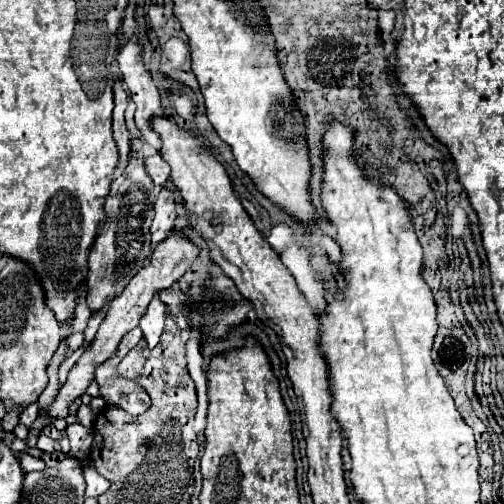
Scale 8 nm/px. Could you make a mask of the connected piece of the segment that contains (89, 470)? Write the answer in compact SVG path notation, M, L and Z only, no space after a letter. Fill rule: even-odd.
M84 460L84 478L86 478L86 496L100 496L110 488L110 482L102 478L90 460Z

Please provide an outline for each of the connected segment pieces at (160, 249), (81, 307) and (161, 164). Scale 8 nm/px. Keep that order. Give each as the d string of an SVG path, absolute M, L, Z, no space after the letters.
M176 228L170 232L170 236L168 236L166 240L162 240L162 242L154 248L152 258L150 258L150 260L138 270L138 274L126 284L126 288L122 290L122 294L112 300L110 310L108 310L108 316L106 316L104 322L100 324L100 330L98 330L98 334L96 334L96 340L92 342L90 348L86 348L86 352L82 354L82 358L80 358L80 360L74 364L74 368L70 370L66 384L60 388L60 392L58 392L54 404L50 406L50 412L46 412L46 416L36 418L36 422L30 426L30 436L28 436L28 442L26 442L28 448L36 448L38 434L40 434L40 430L46 426L46 420L48 420L48 418L66 418L66 416L68 416L68 404L70 404L74 398L78 398L78 396L82 396L82 394L86 392L88 384L94 380L94 368L96 368L98 364L102 364L104 360L108 360L108 358L114 354L114 350L118 348L120 338L122 338L126 332L130 332L132 328L138 326L140 314L146 312L146 308L148 308L152 296L154 296L156 292L160 292L162 288L170 288L176 280L180 280L180 278L184 276L184 272L186 272L186 270L192 266L192 262L196 260L198 252L200 252L198 246L196 246L190 238L186 238L182 230L176 230Z
M80 302L76 306L76 312L74 312L74 332L82 332L86 328L90 314L92 314L92 310L88 308L86 302Z
M160 154L146 160L146 170L154 182L166 182L170 176L170 166L164 162Z

